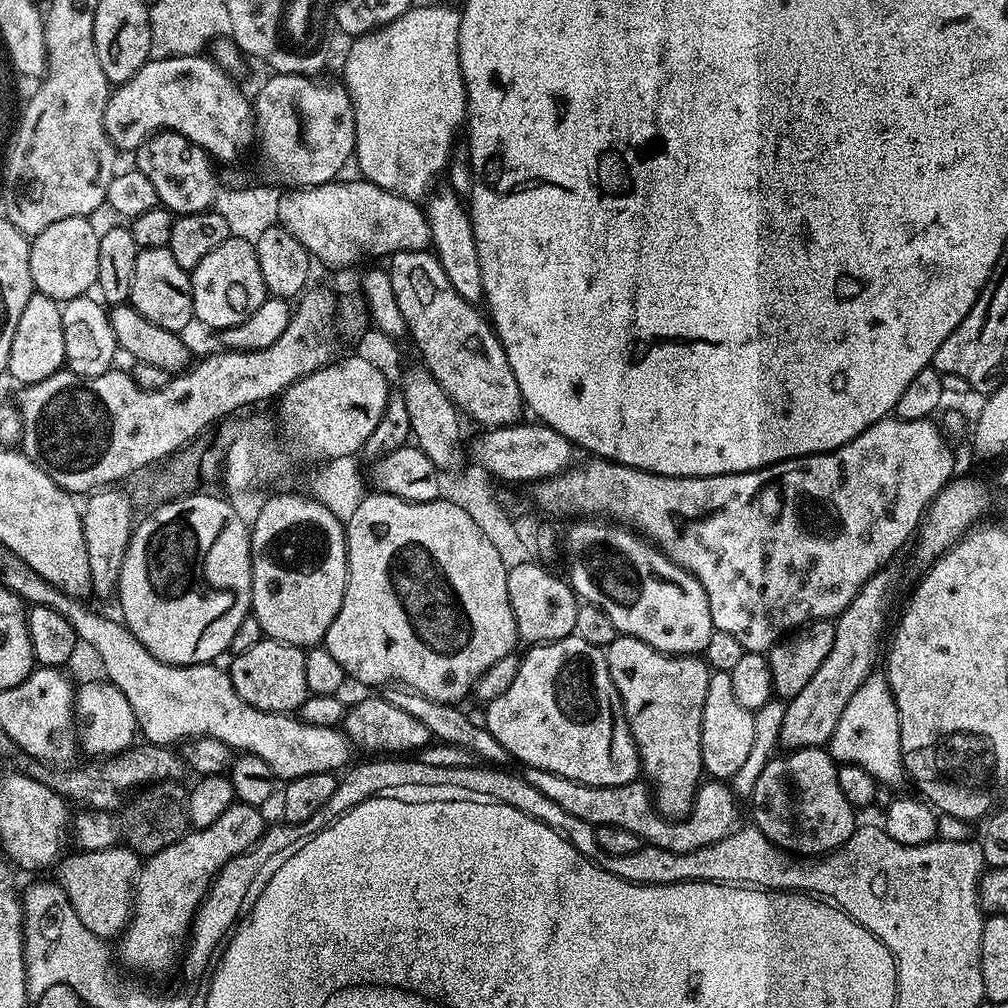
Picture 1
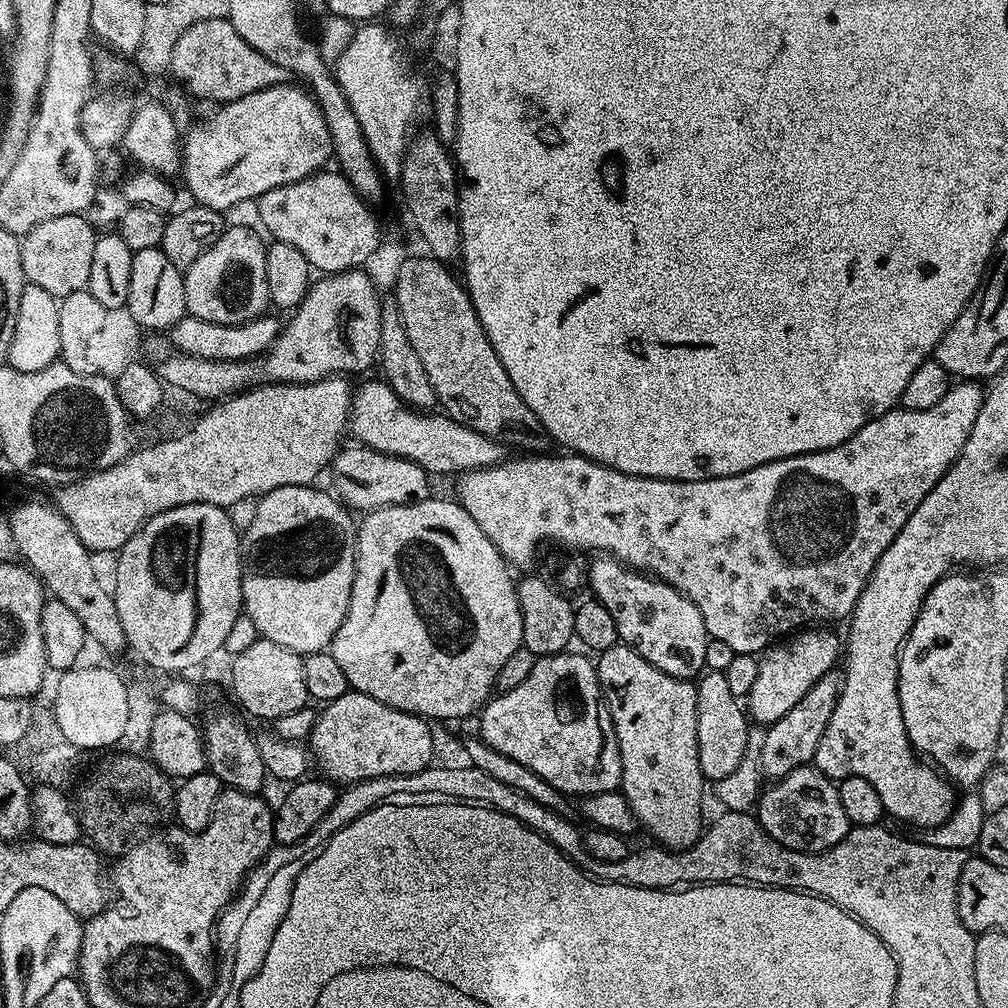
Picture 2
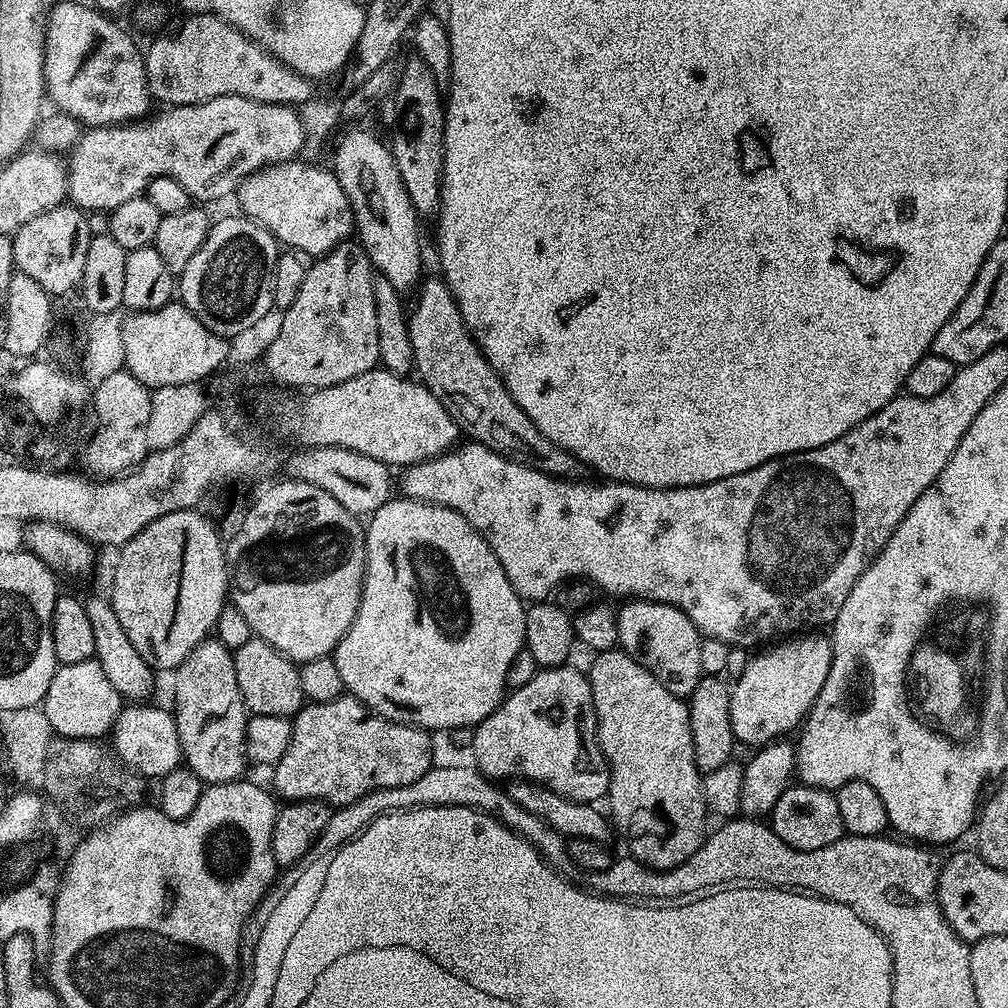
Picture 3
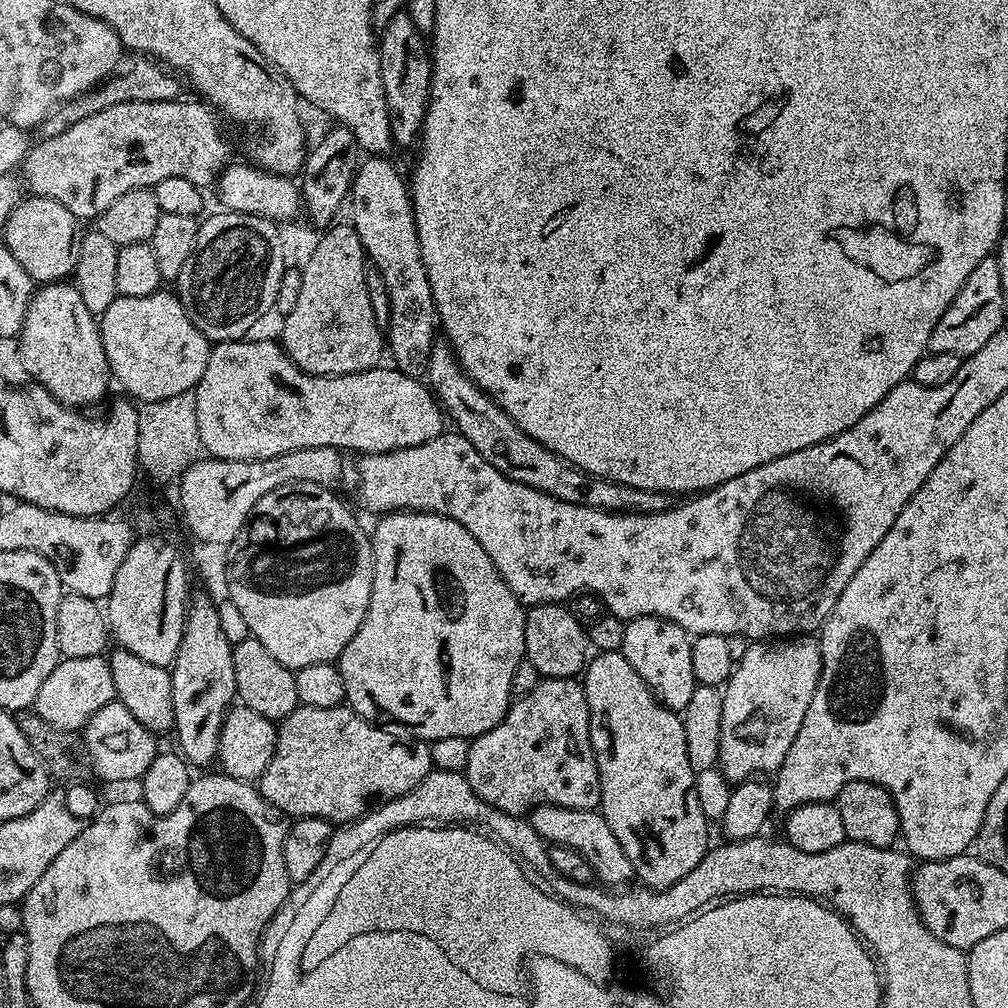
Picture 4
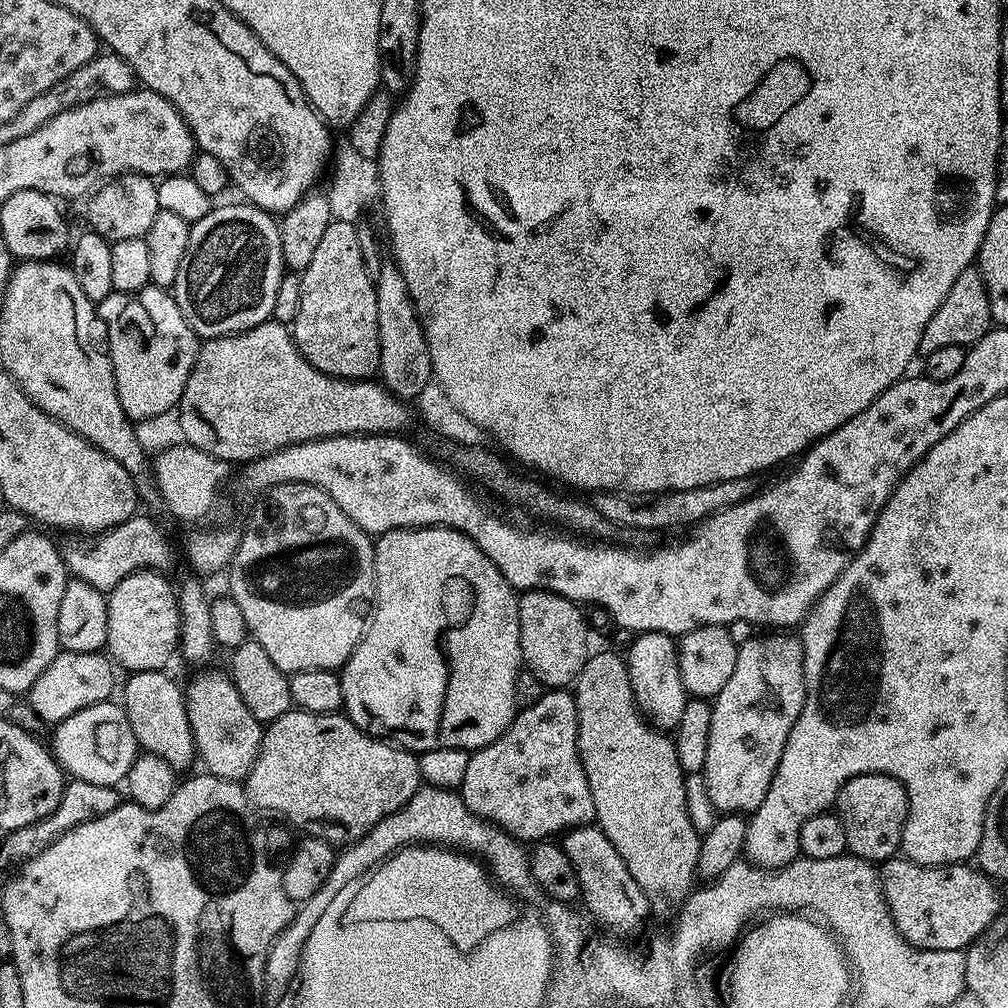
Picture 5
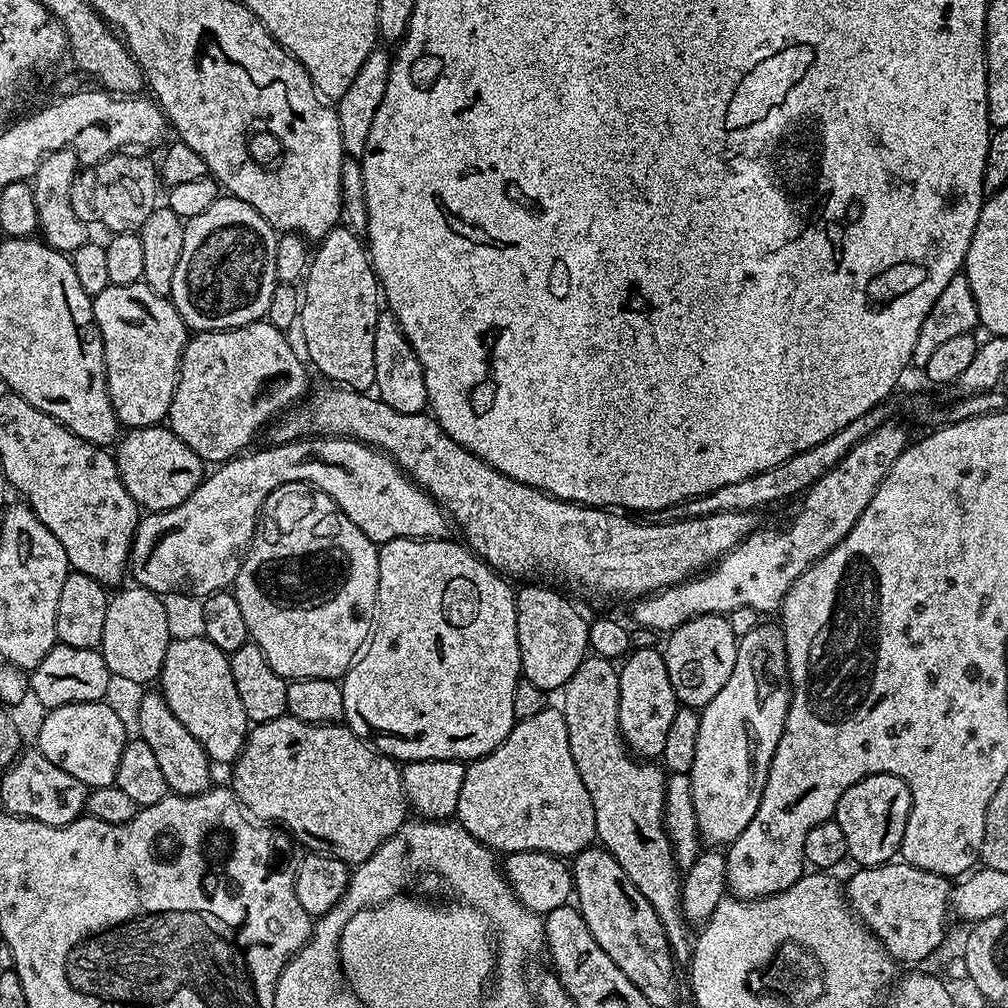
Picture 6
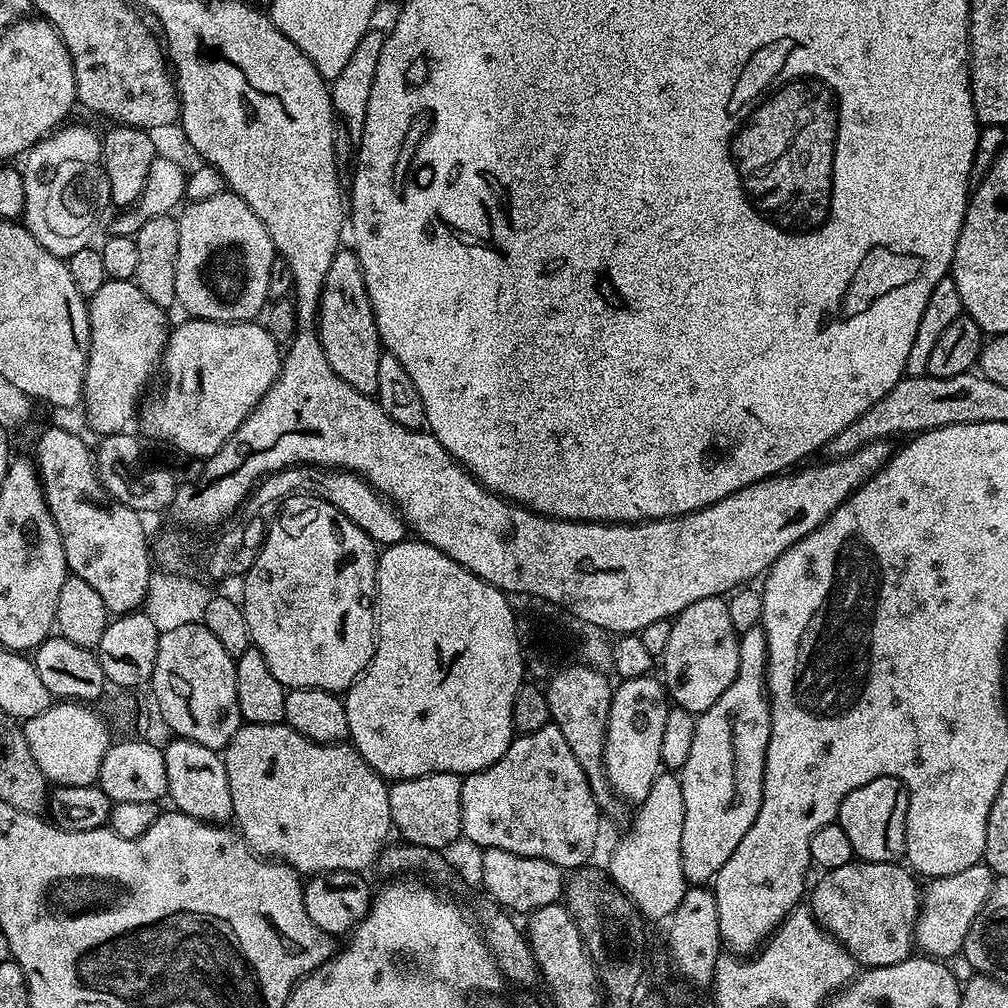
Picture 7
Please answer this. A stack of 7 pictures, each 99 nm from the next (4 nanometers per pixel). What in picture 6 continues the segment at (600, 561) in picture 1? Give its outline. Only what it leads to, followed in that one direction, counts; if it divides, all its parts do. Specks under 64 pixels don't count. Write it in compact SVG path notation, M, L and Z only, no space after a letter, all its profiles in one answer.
M659 647L629 651L618 671L618 726L624 743L637 757L659 757L678 707L674 686L670 686L670 674L666 674L663 651Z

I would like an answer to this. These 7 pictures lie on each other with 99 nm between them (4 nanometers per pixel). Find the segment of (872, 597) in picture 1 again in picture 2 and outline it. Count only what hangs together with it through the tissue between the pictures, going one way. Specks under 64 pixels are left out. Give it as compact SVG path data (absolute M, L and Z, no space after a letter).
M839 671L828 672L810 690L806 690L802 702L798 702L778 722L767 725L766 742L762 742L760 755L760 774L765 781L775 782L782 779L790 770L811 765L816 758L818 742L822 742L822 734L826 730L826 722L830 722L830 714L834 714L834 706L840 697L842 676Z

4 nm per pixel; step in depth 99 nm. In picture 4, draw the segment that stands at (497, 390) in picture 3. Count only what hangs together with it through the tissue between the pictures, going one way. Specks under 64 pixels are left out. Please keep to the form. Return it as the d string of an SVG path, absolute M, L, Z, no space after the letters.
M437 342L432 346L428 359L427 383L430 385L437 401L442 405L459 432L464 435L506 478L514 482L522 482L522 486L530 486L534 490L542 490L542 494L550 494L550 498L558 498L562 502L574 502L574 506L590 506L607 512L637 512L638 514L654 514L672 507L674 500L669 493L642 490L634 486L626 486L622 482L607 480L601 476L592 476L583 472L578 466L563 460L558 454L546 450L530 434L526 434L498 406L498 402L483 392L474 381L464 373L456 361L452 345L447 342Z

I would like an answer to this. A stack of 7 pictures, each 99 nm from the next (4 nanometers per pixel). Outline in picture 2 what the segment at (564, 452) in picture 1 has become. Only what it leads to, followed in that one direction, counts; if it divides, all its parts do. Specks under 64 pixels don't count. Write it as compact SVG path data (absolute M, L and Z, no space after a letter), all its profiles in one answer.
M383 379L368 380L352 394L350 432L365 448L373 448L387 456L397 456L420 464L430 474L436 472L473 472L475 468L489 468L501 463L506 456L505 445L478 434L470 426L447 414L432 416L427 411L411 408Z

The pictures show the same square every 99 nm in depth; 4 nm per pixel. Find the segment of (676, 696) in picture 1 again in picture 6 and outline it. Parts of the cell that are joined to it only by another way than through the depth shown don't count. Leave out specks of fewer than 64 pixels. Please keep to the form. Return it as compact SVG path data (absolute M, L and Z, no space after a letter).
M592 654L564 684L562 711L566 718L566 734L570 734L570 754L574 754L578 778L582 778L582 786L586 786L586 794L590 794L594 806L596 840L615 858L618 866L626 870L626 878L642 890L642 898L654 906L654 914L658 914L662 926L675 930L682 924L682 872L672 850L672 839L664 826L666 772L659 763L634 758L624 743L618 726L619 677L613 661Z

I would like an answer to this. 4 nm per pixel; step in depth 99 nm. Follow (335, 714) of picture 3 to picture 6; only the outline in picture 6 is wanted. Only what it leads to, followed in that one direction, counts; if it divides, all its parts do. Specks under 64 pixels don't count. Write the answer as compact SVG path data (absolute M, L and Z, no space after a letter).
M285 714L274 718L270 722L257 724L249 731L248 741L245 742L244 748L240 752L240 757L231 765L230 771L232 771L230 787L240 800L240 805L243 806L245 812L251 814L260 822L271 822L273 825L285 824L308 847L307 851L309 853L323 852L325 856L338 858L349 866L362 864L373 856L402 827L410 812L409 803L404 794L401 765L393 760L392 757L383 756L367 740L363 740L361 736L355 736L347 726L340 722L334 724L311 724Z

